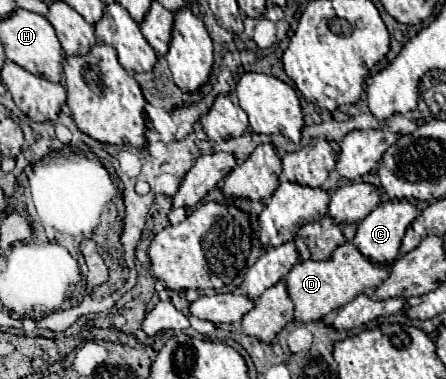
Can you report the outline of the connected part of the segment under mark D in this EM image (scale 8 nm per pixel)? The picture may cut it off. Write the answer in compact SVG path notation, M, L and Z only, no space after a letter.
M344 243L334 249L332 257L326 261L298 261L288 277L288 293L294 301L294 311L298 321L316 321L326 317L330 311L350 303L356 295L360 295L364 289L376 289L380 283L390 275L392 263L374 263L368 257L364 257L354 243Z

